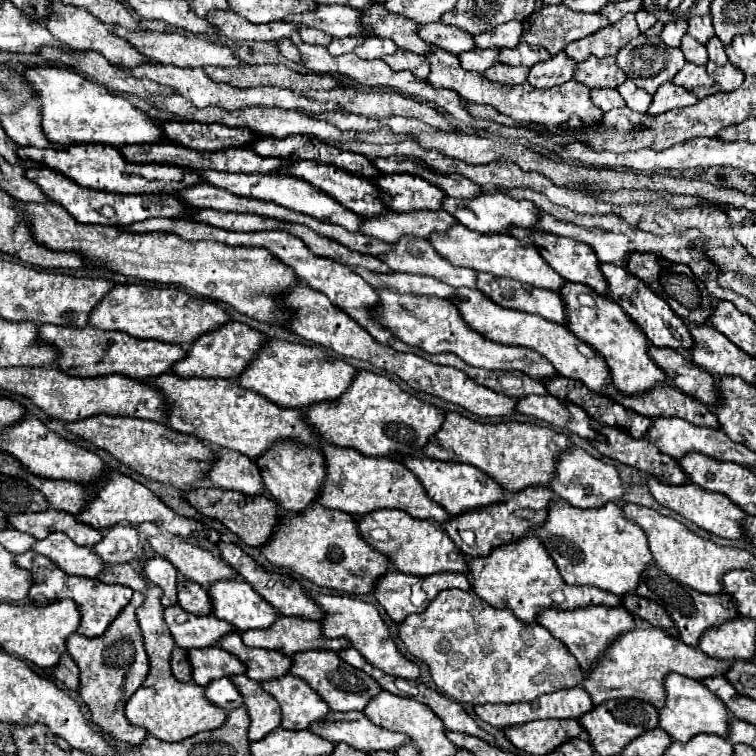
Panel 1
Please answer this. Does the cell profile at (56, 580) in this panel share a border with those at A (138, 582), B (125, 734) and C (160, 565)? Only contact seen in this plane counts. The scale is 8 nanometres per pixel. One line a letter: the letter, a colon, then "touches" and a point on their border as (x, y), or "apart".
A: touches (115, 583)
B: touches (109, 624)
C: apart

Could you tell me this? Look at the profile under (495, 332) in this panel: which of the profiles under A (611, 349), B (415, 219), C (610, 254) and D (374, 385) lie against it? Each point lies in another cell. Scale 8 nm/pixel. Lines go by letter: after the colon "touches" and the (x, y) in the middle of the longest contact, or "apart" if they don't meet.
A: touches (592, 348)
B: apart
C: apart
D: apart

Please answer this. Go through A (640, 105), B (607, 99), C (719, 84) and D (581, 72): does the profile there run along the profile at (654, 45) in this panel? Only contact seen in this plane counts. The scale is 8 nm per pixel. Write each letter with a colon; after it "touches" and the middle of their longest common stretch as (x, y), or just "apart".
A: touches (639, 87)
B: apart
C: apart
D: touches (620, 67)

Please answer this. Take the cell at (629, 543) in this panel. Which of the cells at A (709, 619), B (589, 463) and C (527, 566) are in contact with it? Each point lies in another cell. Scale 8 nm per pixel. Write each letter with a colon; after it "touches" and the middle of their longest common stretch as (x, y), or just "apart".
A: touches (641, 575)
B: touches (585, 508)
C: touches (561, 574)

